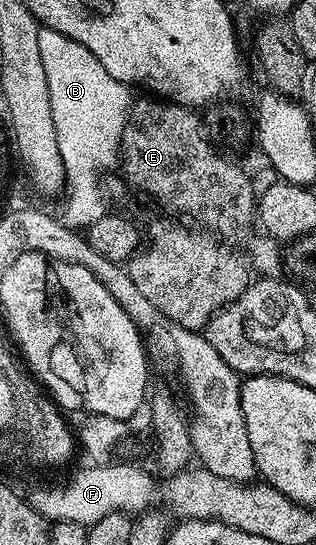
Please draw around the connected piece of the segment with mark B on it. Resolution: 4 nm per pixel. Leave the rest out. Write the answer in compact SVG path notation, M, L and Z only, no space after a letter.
M47 27L39 34L39 58L46 71L56 142L65 170L62 221L69 228L86 228L107 214L99 190L100 172L120 163L123 126L131 107L130 89L100 65L79 42Z

